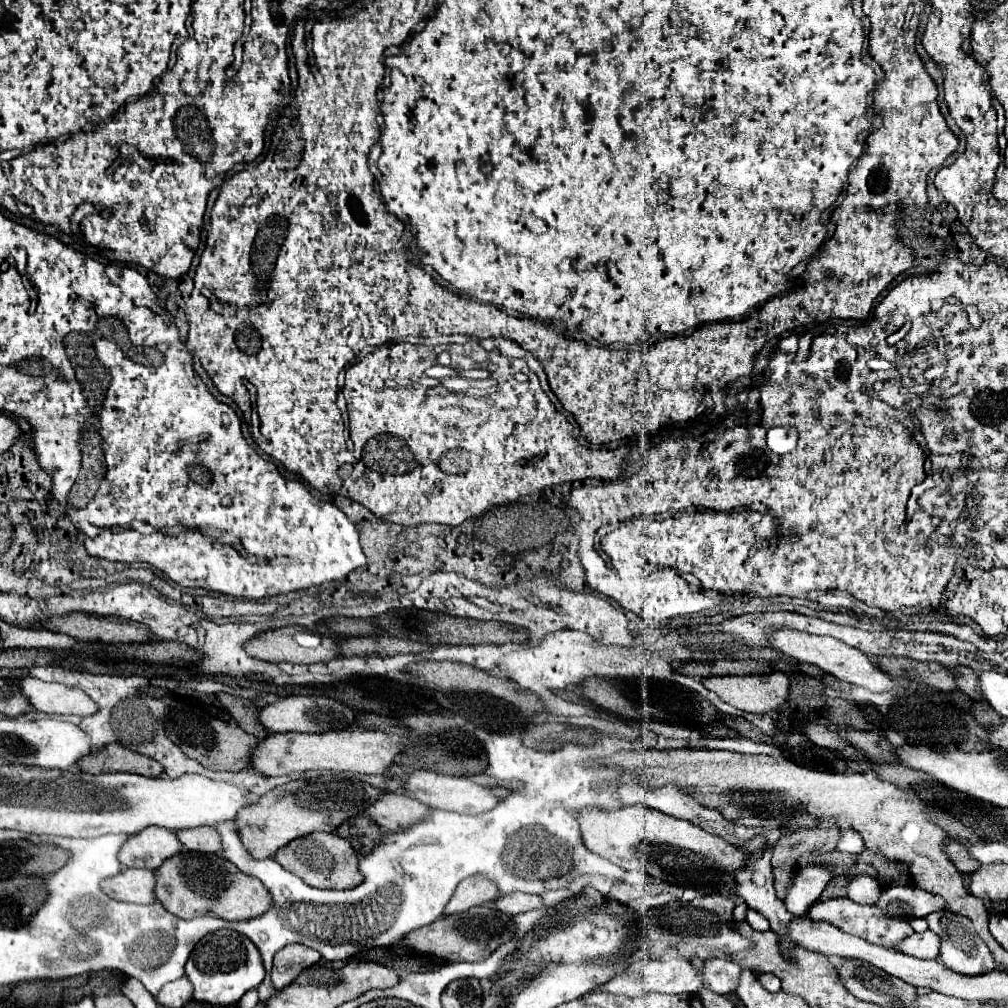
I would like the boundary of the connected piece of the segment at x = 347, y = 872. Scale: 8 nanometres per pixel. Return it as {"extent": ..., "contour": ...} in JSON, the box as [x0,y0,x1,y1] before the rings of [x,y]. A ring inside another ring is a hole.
{"extent":[275,833,363,889],"contour":[[[313,833],[293,843],[285,845],[281,853],[275,855],[275,861],[287,871],[295,873],[307,885],[317,889],[353,889],[363,883],[363,875],[359,873],[359,857],[351,843],[335,833]]]}

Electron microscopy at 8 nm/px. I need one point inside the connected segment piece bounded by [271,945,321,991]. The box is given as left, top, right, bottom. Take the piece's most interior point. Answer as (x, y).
(291, 961)

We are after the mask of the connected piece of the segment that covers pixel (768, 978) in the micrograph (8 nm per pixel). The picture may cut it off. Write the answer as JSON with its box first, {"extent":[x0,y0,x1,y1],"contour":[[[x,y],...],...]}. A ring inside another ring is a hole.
{"extent":[759,973,781,993],"contour":[[[763,973],[763,975],[759,977],[759,981],[761,981],[761,985],[763,985],[767,991],[771,991],[771,993],[777,993],[777,991],[781,989],[781,981],[779,981],[775,975],[771,975],[771,973]]]}

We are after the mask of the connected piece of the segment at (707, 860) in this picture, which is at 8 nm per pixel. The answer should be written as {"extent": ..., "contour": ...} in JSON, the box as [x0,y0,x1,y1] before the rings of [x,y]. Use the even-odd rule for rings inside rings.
{"extent":[579,805,747,895],"contour":[[[645,805],[623,807],[611,813],[591,809],[581,813],[579,823],[583,843],[593,853],[613,861],[627,871],[645,871],[661,881],[679,887],[693,887],[701,893],[733,895],[737,889],[733,873],[747,863],[745,851],[731,845],[723,837],[705,833],[689,821],[663,815],[661,811],[653,811]]]}

